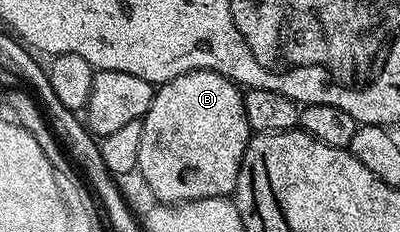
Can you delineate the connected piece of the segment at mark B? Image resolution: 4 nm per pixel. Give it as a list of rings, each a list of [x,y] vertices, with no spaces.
[[[190,71],[181,77],[177,77],[168,83],[161,83],[155,87],[155,96],[149,105],[147,112],[143,114],[141,120],[141,153],[139,154],[138,174],[143,174],[143,179],[147,182],[147,187],[156,195],[158,202],[163,205],[182,205],[189,201],[198,199],[208,199],[209,197],[227,197],[234,192],[237,185],[237,177],[241,169],[241,161],[245,157],[247,143],[251,139],[253,130],[249,121],[246,119],[245,105],[243,104],[244,92],[238,83],[234,83],[229,77],[225,77],[216,71]]]

